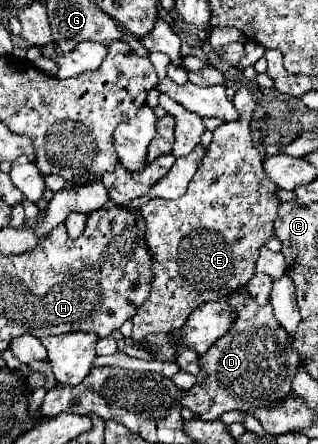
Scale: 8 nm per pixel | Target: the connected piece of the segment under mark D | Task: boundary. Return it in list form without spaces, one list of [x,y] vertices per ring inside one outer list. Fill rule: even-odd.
[[[232,295],[228,299],[234,309],[234,327],[222,335],[200,357],[198,381],[192,389],[184,391],[182,407],[190,409],[202,421],[216,421],[228,411],[250,411],[258,407],[270,407],[270,403],[282,403],[286,395],[292,395],[292,379],[300,369],[300,355],[292,347],[290,335],[278,327],[270,303],[260,305],[250,295]]]

